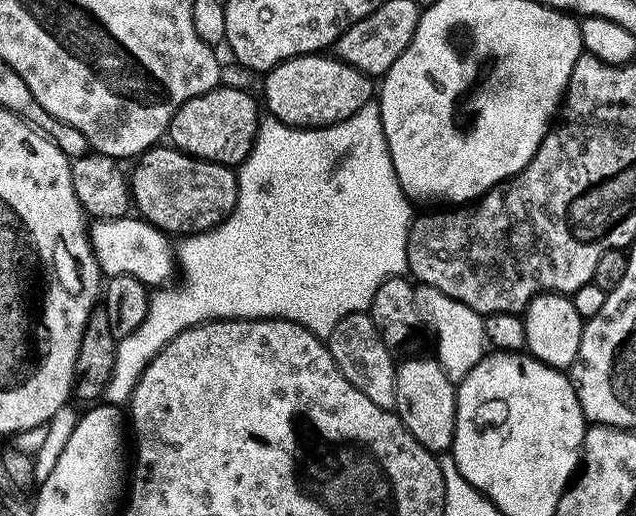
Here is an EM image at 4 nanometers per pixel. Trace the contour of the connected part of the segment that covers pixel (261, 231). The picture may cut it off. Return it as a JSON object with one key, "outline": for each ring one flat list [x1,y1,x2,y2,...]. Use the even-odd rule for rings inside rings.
{"outline":[[370,100,363,108,359,108,359,112,355,112,355,116,351,116,347,120,316,130,299,130,291,126,284,126,282,122,278,122,272,116,266,117,257,129,257,138,250,148,249,155,237,170,237,203,235,208,225,217,225,221,220,222,214,229,194,232,182,237,176,243,175,258,179,263,179,278,181,274,185,283,178,290,165,288,154,293,150,297,147,316,143,320,143,324,139,324,139,328,135,328,135,332,131,332,126,338,118,341,114,372,106,385,103,395,104,401,109,404,128,403,129,398,133,395,135,384,141,379,141,374,147,368,149,361,172,338,179,336,179,332,192,326,198,326,200,322,212,322,215,318,286,318,288,322,298,322,303,328,316,334,318,338,328,339,335,324,339,324,339,320,343,320,343,316,368,311,375,292,383,280,406,273,409,261,405,249,409,243,409,228,415,217,415,210,412,210,409,205,411,205,411,199,408,194,403,192,393,167,391,152,383,132,381,107,376,101]]}

